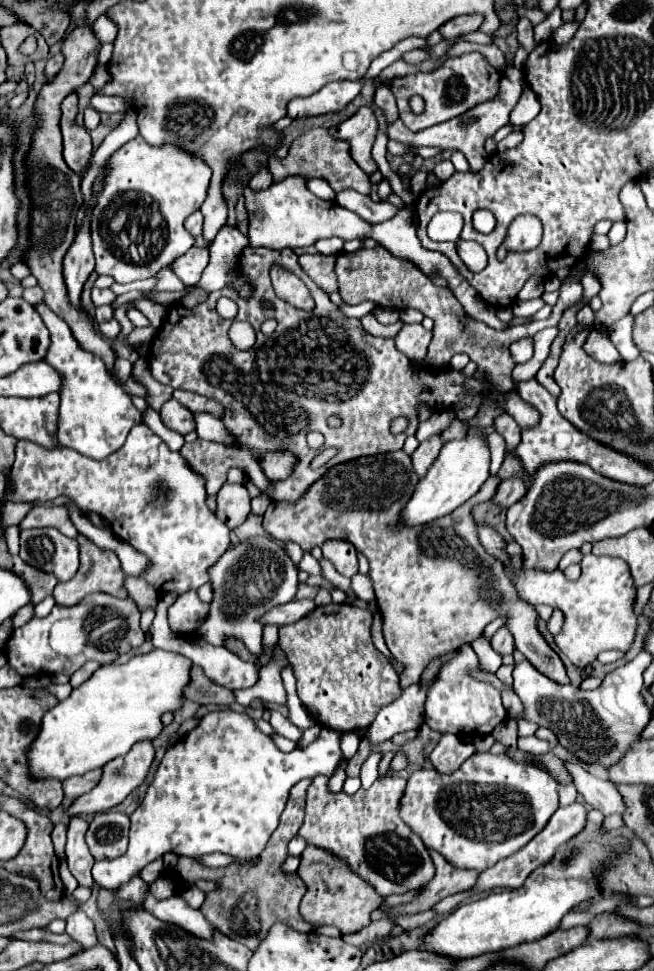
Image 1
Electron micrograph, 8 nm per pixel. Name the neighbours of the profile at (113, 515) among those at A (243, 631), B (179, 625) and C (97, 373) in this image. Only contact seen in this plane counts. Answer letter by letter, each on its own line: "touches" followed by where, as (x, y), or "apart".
A: touches (216, 562)
B: touches (187, 591)
C: touches (105, 457)

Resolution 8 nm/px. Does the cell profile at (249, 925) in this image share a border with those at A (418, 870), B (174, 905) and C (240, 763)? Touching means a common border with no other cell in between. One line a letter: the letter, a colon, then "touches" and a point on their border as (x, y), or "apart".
A: touches (305, 805)
B: touches (207, 919)
C: touches (282, 812)

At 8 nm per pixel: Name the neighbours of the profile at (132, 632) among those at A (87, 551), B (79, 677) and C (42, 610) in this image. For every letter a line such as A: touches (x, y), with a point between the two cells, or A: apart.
A: touches (93, 593)
B: touches (84, 663)
C: touches (45, 615)

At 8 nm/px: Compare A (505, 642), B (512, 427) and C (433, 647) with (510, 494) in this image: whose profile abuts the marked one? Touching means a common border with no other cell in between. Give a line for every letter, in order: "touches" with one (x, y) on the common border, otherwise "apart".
A: apart
B: apart
C: touches (496, 489)

